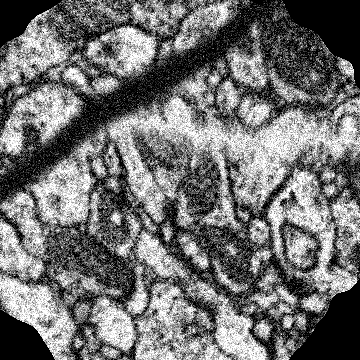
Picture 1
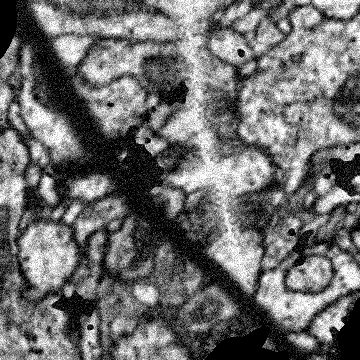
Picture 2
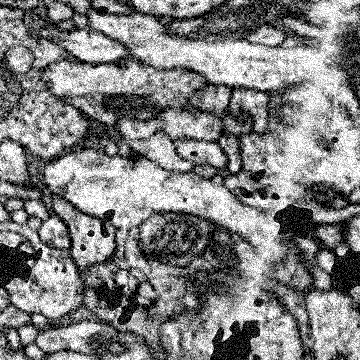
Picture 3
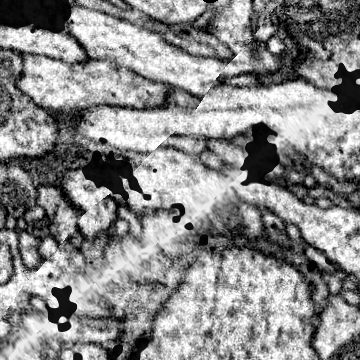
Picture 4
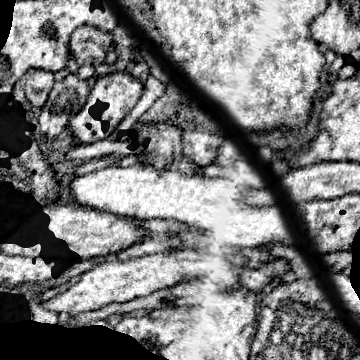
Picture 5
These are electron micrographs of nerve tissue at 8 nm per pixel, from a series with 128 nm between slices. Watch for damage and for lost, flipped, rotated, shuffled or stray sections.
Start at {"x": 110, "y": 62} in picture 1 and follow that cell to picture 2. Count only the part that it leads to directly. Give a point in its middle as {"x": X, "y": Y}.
{"x": 46, "y": 257}

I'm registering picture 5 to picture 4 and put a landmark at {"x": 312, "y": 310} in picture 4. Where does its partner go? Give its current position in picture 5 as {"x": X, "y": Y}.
{"x": 306, "y": 58}

